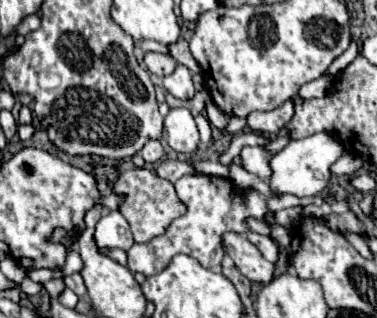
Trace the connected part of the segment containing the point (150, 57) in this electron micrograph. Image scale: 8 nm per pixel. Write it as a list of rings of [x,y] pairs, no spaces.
[[[148,52],[148,54],[144,56],[144,66],[146,66],[146,70],[148,70],[150,74],[164,78],[164,76],[168,76],[168,74],[174,72],[174,68],[176,68],[176,60],[174,60],[170,54]]]

